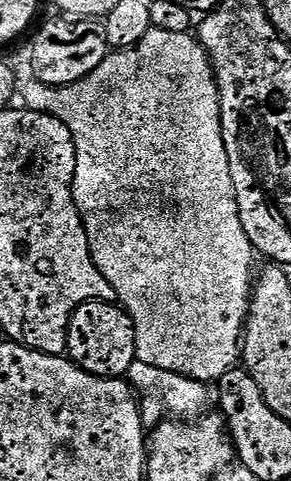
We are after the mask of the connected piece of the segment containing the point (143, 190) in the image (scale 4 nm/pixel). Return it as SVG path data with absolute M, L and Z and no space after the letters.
M152 28L143 39L139 41L135 47L129 50L116 50L108 54L107 58L95 71L87 78L77 80L68 86L47 86L36 80L28 80L23 86L20 85L17 90L18 97L23 97L22 105L29 110L36 110L42 114L51 114L57 120L61 120L61 124L65 124L65 128L69 128L69 132L73 136L73 144L75 145L75 155L77 156L77 168L75 169L75 179L73 180L73 200L77 204L77 212L83 221L83 227L87 233L89 240L89 248L93 256L93 264L97 264L97 268L101 272L101 276L105 276L105 280L109 280L109 284L115 290L115 297L121 303L124 310L127 311L129 317L135 322L135 356L136 359L150 366L163 368L169 372L183 374L186 378L192 378L204 384L218 383L228 372L236 369L241 362L241 343L245 337L245 327L247 325L247 308L251 304L251 291L253 289L253 270L251 274L251 258L253 259L253 247L251 244L251 235L243 230L243 216L241 208L237 204L237 192L233 188L233 176L229 176L227 171L227 153L225 152L225 144L223 143L223 125L221 124L221 116L219 115L219 83L215 76L215 69L211 65L211 59L208 58L206 50L199 45L194 37L191 38L187 34L182 34L179 30L159 30Z

